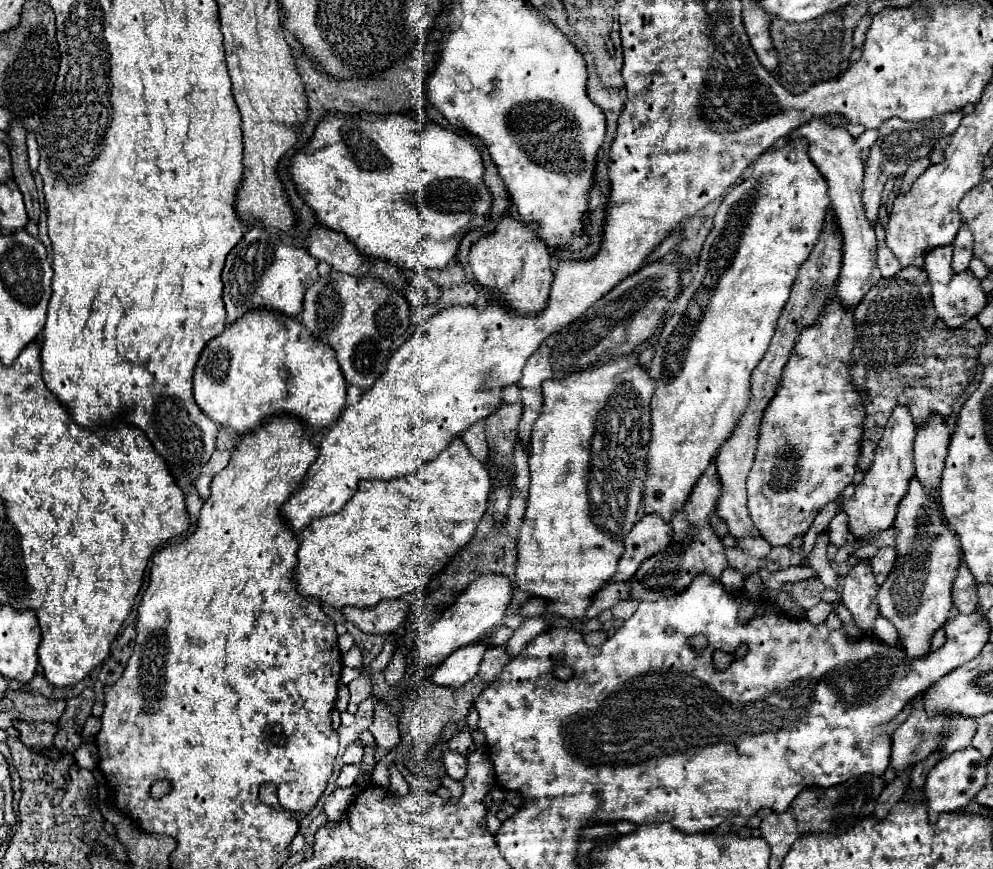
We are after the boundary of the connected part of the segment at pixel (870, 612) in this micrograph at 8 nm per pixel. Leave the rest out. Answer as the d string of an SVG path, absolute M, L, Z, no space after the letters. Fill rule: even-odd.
M862 560L856 564L846 580L842 590L842 602L852 612L854 624L864 632L866 638L874 636L874 620L878 616L878 602L876 602L878 584L872 574L872 566Z

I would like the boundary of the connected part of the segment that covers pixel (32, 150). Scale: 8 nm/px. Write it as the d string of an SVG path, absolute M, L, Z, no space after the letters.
M28 134L28 160L30 160L30 172L36 174L38 160L40 160L40 152L38 152L38 144L36 144L34 134Z

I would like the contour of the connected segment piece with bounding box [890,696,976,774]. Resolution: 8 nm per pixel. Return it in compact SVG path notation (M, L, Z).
M922 696L914 698L910 702L912 712L910 716L894 730L892 734L892 756L890 756L890 766L894 768L896 774L904 772L910 766L922 762L924 758L928 758L932 752L940 752L942 758L950 756L956 750L968 748L972 744L972 738L976 734L976 720L974 718L966 718L962 714L936 714L934 718L930 718L924 712L924 702Z

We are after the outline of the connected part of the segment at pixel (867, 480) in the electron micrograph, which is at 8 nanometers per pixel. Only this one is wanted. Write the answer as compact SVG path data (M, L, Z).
M896 406L876 446L872 466L864 474L862 482L856 484L852 500L844 500L842 504L842 510L848 514L848 530L854 534L854 538L864 538L868 534L876 534L892 528L898 504L906 496L910 480L916 478L914 456L912 456L914 436L916 436L916 426L912 424L912 416L908 408Z

